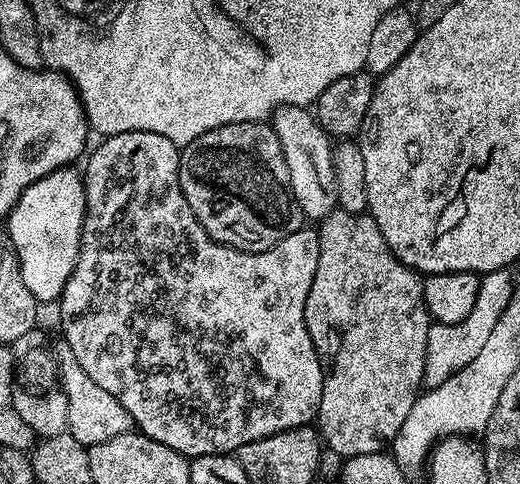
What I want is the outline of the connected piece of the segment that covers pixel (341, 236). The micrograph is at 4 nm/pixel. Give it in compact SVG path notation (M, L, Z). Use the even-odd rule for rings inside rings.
M336 207L334 212L329 213L324 220L318 221L317 231L319 234L319 257L317 258L317 274L313 274L313 286L309 290L309 298L305 298L305 326L309 330L309 338L313 342L315 347L315 353L320 358L325 358L322 361L323 365L323 393L321 394L321 402L319 403L319 411L317 413L317 431L321 437L322 443L327 444L336 452L334 455L339 458L346 458L349 456L356 456L357 454L373 454L374 452L384 451L390 445L391 441L395 439L397 430L401 430L401 422L405 422L405 418L409 415L409 410L413 410L413 402L416 396L421 391L421 385L423 384L423 371L427 365L427 339L429 338L429 330L433 323L433 319L430 313L424 308L423 300L423 283L420 273L416 272L414 268L405 266L395 255L389 250L389 246L385 242L385 238L381 234L381 230L377 226L377 222L369 215L361 212L346 212L344 208Z

